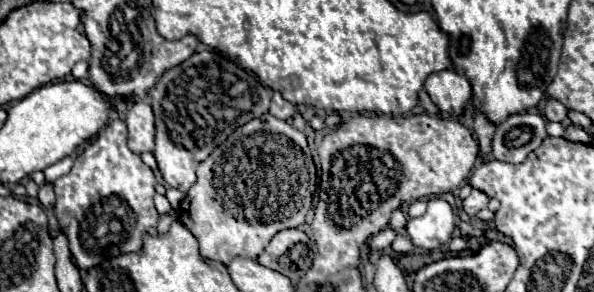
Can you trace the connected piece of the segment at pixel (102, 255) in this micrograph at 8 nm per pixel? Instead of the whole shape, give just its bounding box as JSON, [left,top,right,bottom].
[54,120,158,270]

